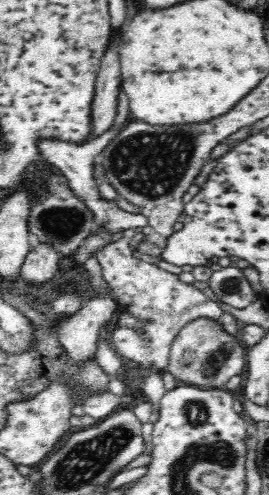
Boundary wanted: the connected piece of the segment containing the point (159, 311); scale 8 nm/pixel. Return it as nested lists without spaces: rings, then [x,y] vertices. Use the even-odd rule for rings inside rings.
[[[119,239],[108,244],[106,248],[102,248],[96,254],[96,259],[102,267],[103,277],[111,286],[112,296],[118,308],[137,318],[141,324],[137,329],[136,327],[124,327],[124,325],[116,326],[112,332],[112,340],[108,343],[111,350],[128,366],[130,366],[129,363],[133,363],[137,364],[138,368],[146,370],[157,368],[164,371],[169,364],[172,343],[186,324],[190,324],[198,318],[207,318],[218,323],[222,320],[223,311],[216,301],[212,301],[212,298],[208,297],[203,290],[195,288],[192,283],[187,284],[180,280],[178,275],[166,272],[155,264],[146,262],[146,260],[136,258],[128,245],[128,240]]]

